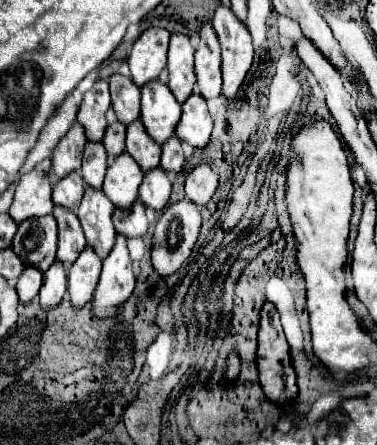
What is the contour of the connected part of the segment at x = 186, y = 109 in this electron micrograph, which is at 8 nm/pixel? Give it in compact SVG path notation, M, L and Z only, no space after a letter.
M194 93L184 105L182 105L182 119L176 127L176 137L180 141L190 143L194 149L204 149L210 141L212 133L212 117L208 113L206 101L202 95Z

